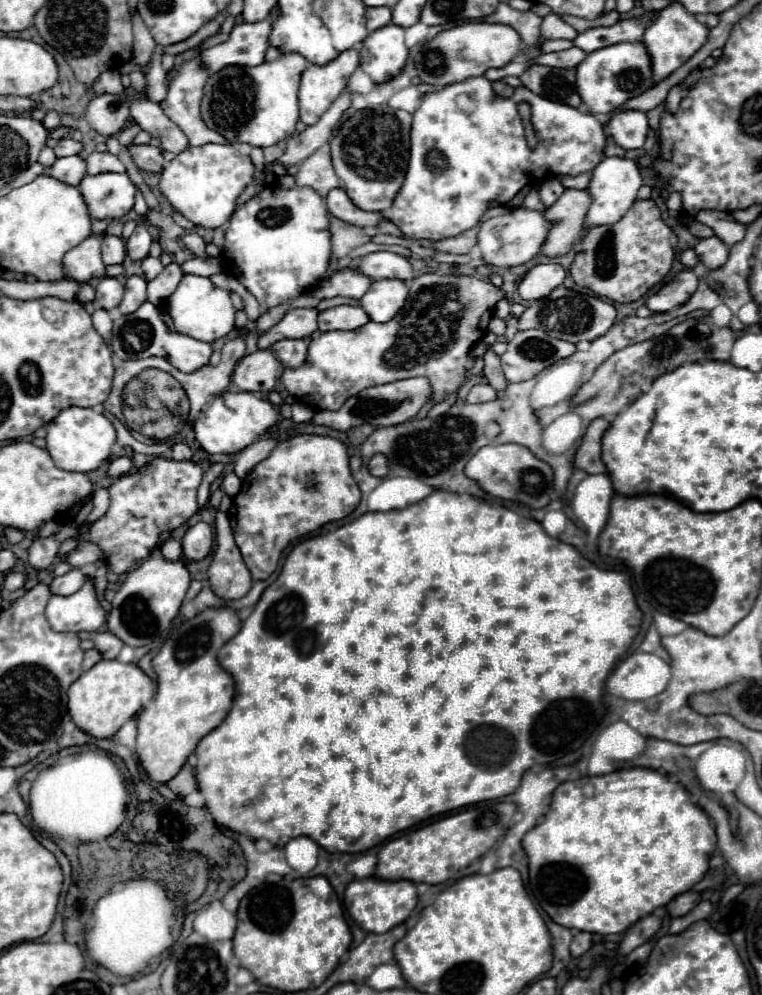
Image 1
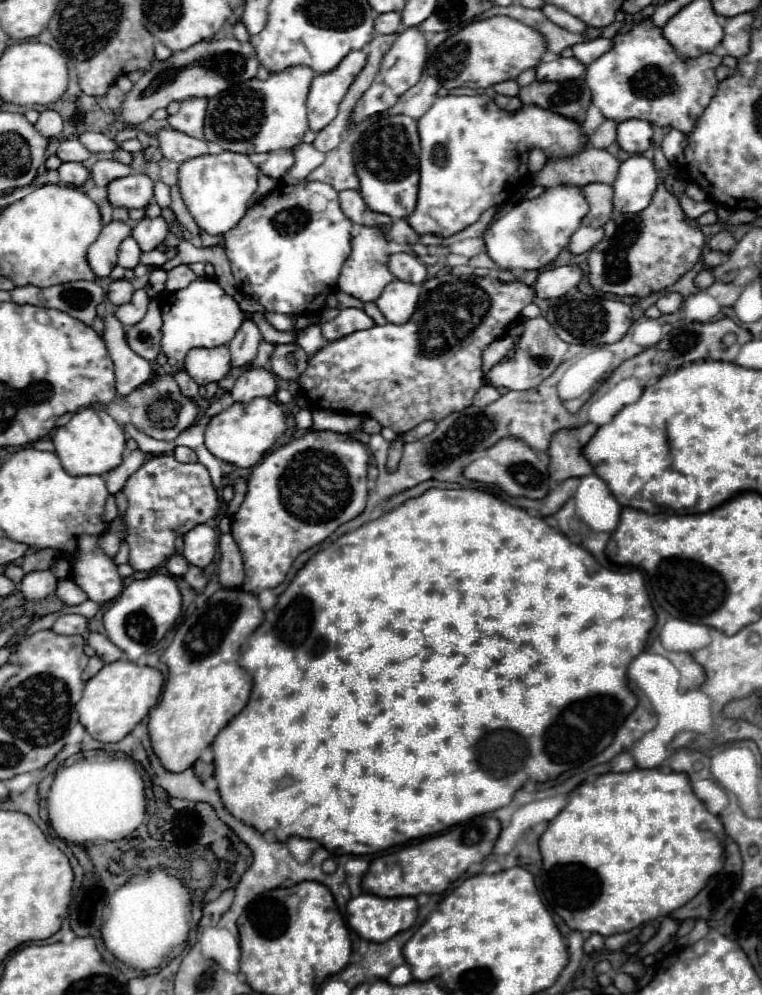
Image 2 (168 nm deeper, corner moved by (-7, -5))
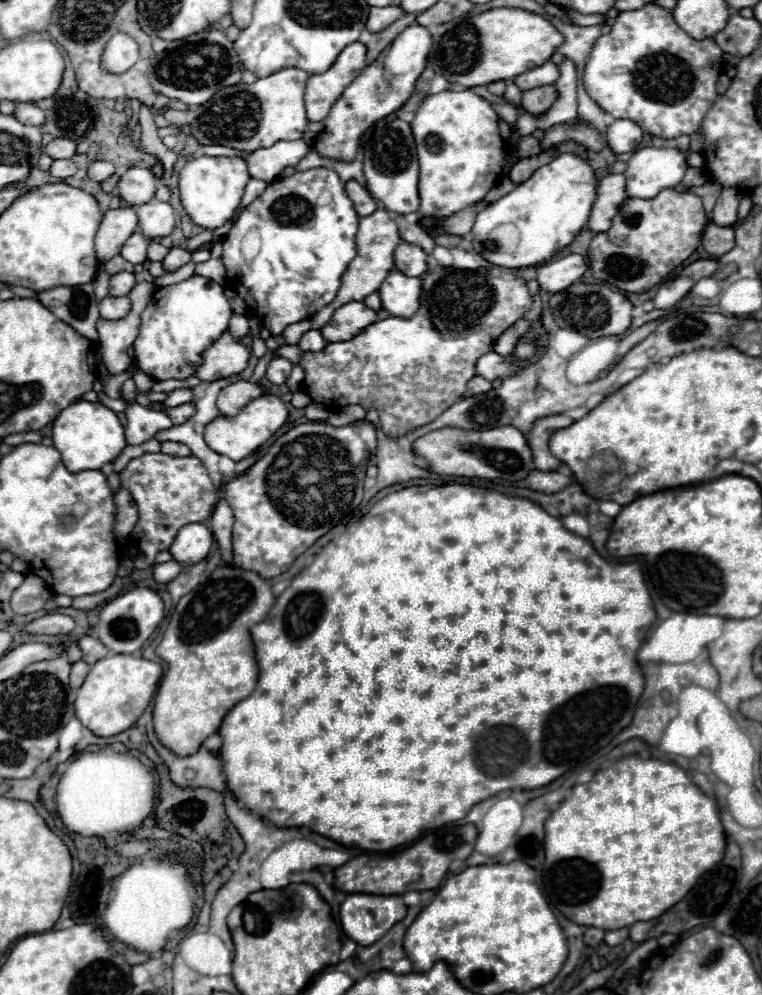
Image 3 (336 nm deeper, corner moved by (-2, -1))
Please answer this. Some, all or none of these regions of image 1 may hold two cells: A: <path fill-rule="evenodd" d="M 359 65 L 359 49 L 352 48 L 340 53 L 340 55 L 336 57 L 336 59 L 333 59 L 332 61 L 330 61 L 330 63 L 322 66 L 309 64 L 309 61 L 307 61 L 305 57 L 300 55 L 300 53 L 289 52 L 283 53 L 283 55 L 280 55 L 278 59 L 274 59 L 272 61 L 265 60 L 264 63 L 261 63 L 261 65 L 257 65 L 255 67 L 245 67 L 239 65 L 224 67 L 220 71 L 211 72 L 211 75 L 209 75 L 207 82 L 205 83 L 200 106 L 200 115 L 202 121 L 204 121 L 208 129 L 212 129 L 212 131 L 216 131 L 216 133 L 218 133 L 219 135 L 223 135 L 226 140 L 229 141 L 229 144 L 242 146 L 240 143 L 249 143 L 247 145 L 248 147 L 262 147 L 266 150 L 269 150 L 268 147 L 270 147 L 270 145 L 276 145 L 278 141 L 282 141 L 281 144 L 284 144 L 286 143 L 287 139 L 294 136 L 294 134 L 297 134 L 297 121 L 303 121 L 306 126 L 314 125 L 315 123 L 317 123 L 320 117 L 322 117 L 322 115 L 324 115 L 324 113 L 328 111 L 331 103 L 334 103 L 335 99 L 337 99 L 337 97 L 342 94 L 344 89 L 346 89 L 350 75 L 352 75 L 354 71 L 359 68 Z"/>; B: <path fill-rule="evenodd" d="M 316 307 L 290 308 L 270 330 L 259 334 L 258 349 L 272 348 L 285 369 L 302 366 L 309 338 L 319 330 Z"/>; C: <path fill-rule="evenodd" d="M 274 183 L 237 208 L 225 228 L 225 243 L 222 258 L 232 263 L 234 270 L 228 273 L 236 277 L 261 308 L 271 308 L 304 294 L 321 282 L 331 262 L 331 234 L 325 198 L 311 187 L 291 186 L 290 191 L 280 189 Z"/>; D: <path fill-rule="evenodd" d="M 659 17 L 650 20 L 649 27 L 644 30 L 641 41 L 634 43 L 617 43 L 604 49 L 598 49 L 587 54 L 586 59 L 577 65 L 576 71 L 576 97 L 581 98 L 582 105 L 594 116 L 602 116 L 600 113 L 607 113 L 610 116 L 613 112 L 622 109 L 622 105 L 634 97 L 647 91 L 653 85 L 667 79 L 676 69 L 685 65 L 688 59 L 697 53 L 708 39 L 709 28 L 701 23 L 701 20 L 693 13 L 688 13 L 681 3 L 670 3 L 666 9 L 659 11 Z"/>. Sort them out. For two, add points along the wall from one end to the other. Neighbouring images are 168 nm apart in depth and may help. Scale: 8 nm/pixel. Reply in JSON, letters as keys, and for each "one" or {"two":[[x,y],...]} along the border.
{"A":{"two":[[309,64],[301,72],[298,84],[296,96],[299,119]]},"B":{"two":[[307,341],[304,338],[282,338],[272,347]]},"C":"one","D":{"two":[[641,41],[649,56],[651,79],[655,83]]}}

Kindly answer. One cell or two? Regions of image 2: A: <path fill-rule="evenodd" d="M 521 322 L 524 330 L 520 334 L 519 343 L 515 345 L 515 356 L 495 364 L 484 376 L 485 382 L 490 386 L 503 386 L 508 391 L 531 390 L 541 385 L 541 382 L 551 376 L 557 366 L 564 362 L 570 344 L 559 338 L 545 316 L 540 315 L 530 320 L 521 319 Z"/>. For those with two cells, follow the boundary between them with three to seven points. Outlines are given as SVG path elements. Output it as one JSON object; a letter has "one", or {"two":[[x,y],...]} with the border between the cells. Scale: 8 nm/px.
{"A":"one"}

